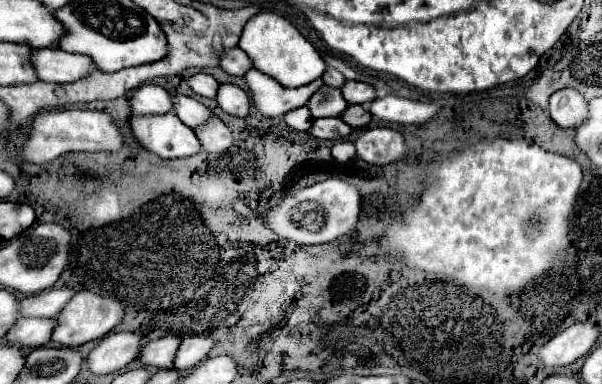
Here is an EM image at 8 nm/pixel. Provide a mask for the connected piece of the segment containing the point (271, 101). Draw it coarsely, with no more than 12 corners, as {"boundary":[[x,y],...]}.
{"boundary":[[258,69],[244,79],[256,109],[282,117],[306,105],[324,85],[288,89]]}

